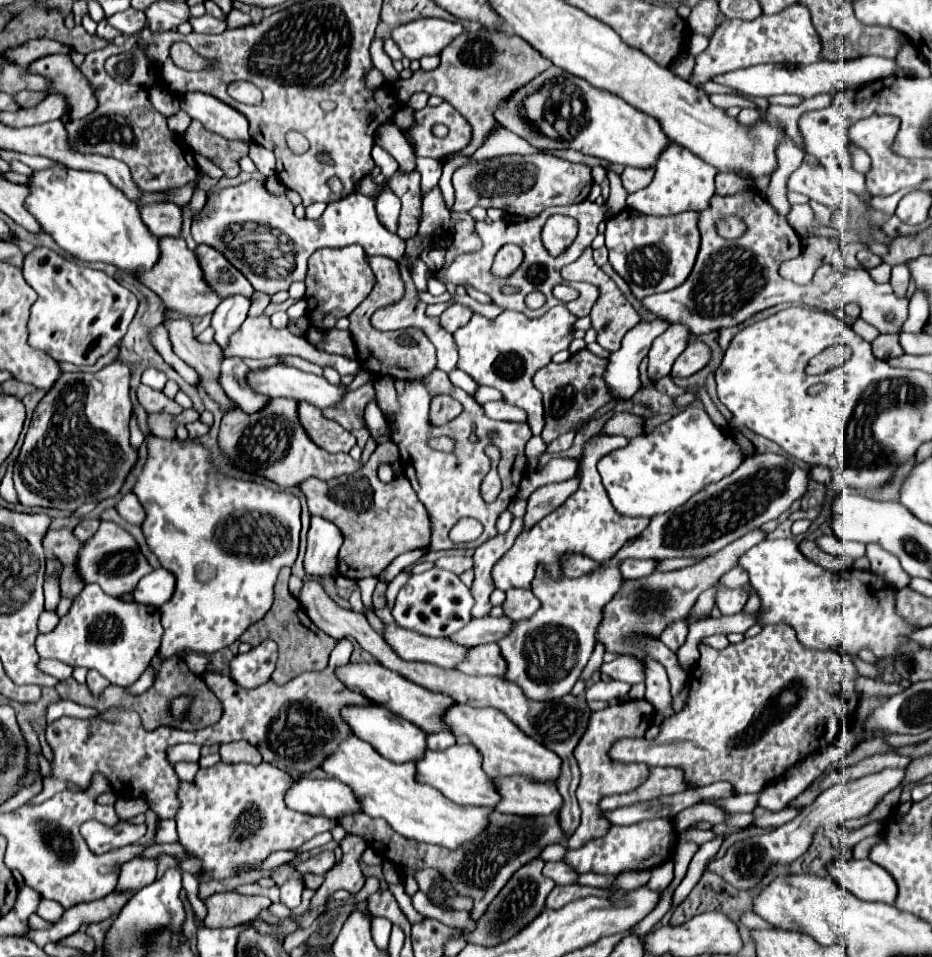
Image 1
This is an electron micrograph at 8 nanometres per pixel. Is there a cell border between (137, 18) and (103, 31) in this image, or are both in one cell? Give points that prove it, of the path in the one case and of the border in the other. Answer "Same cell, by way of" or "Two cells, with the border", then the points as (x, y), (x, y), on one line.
Two cells, with the border (105, 20), (112, 27), (115, 27), (118, 31), (120, 31), (122, 34)

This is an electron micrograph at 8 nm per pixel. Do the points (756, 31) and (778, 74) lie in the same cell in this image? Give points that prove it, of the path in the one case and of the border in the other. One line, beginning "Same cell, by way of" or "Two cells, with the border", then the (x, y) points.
Two cells, with the border (712, 81), (714, 75), (764, 63), (809, 65), (823, 60)

